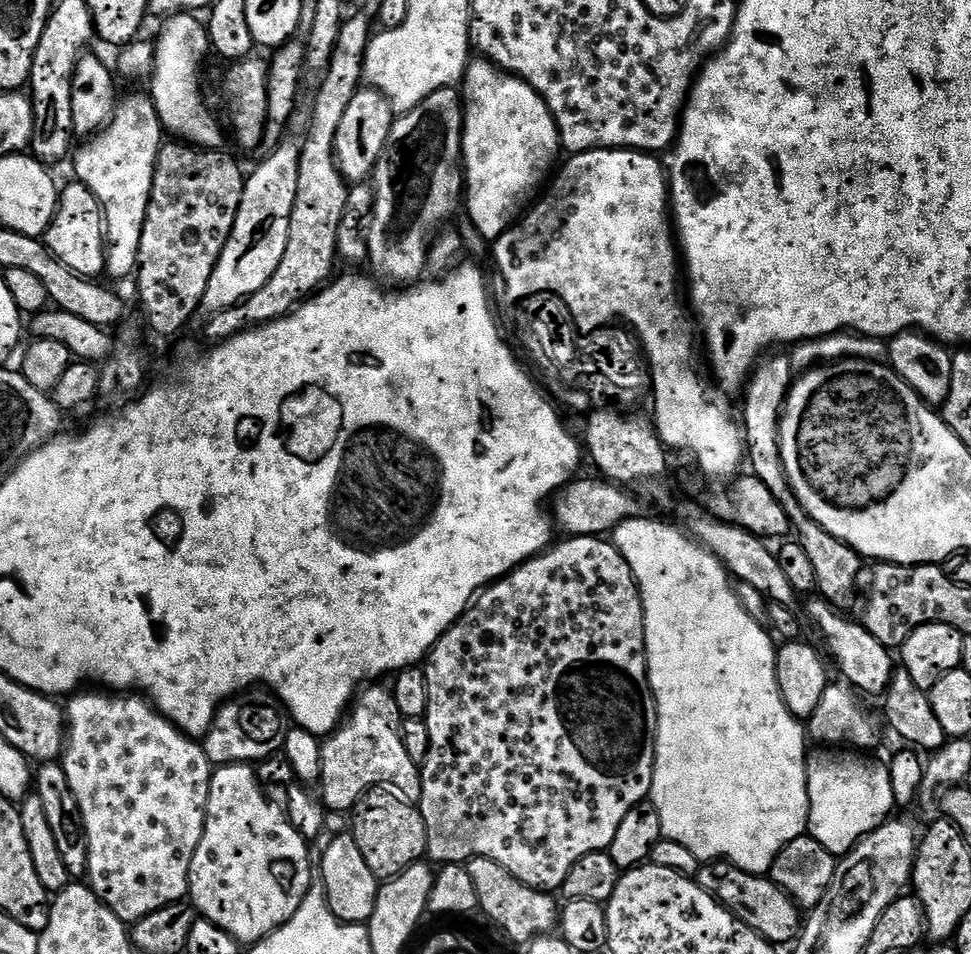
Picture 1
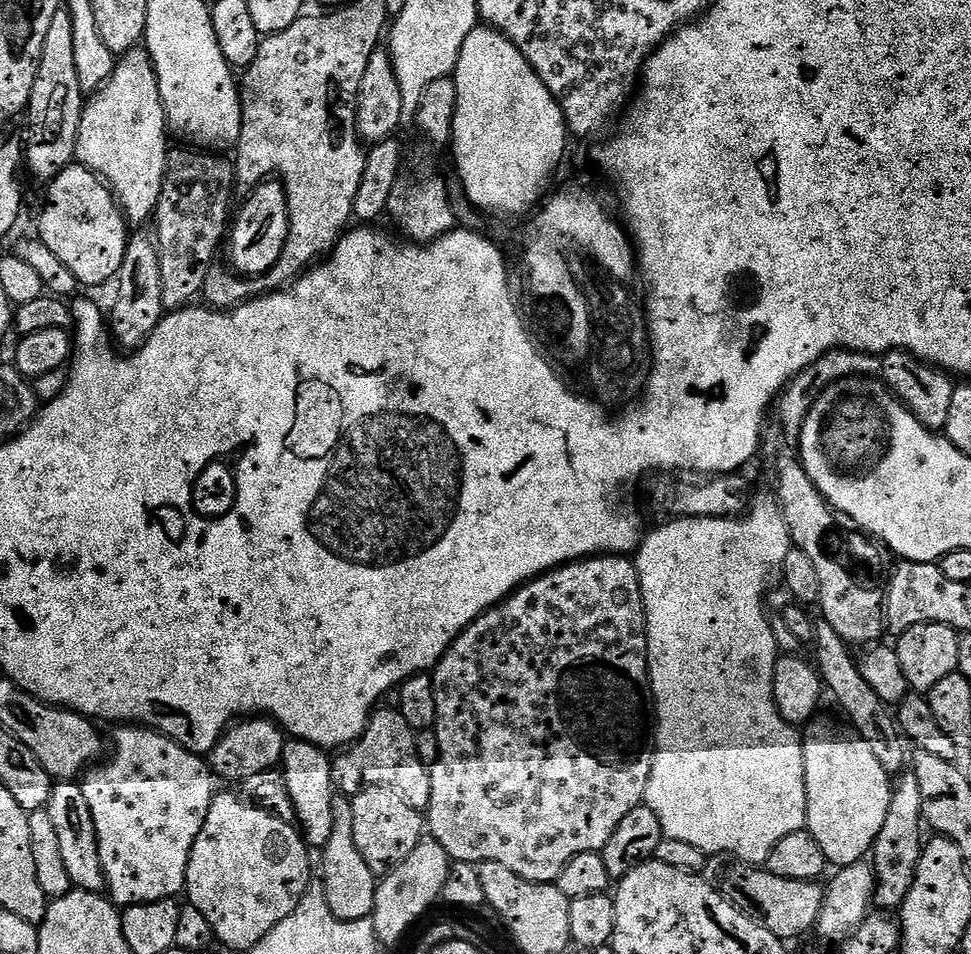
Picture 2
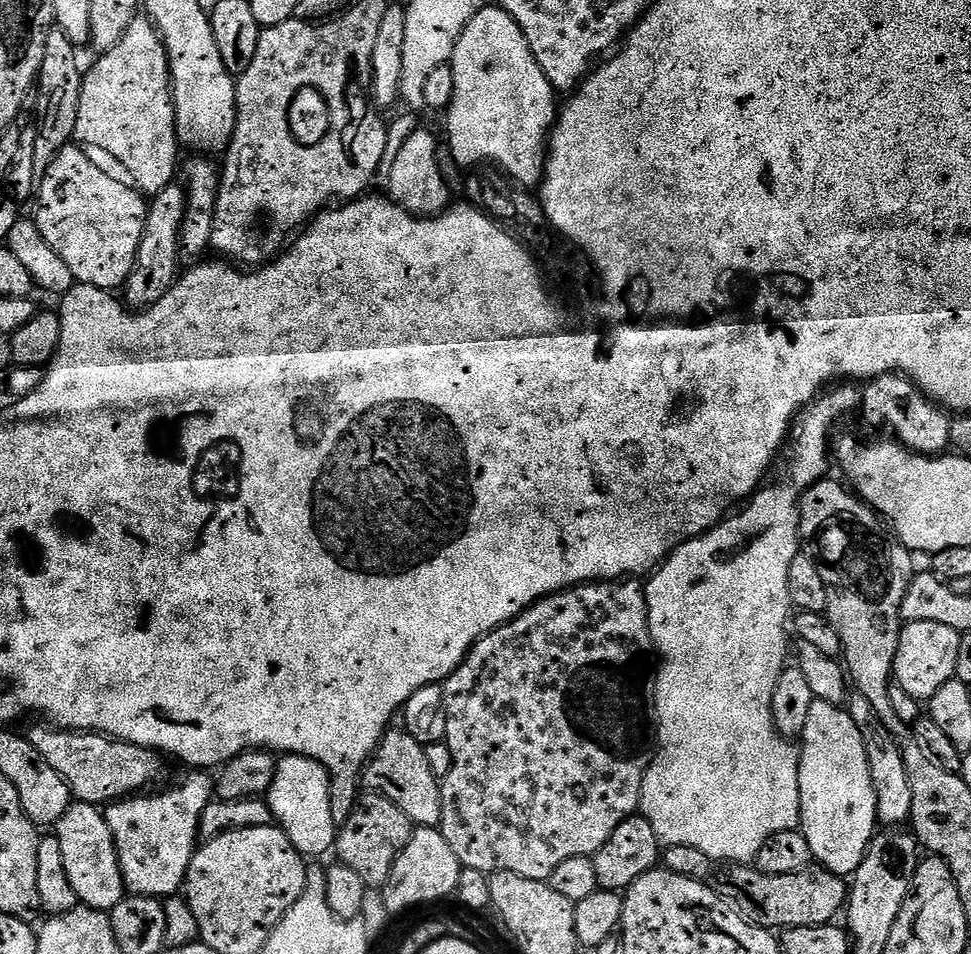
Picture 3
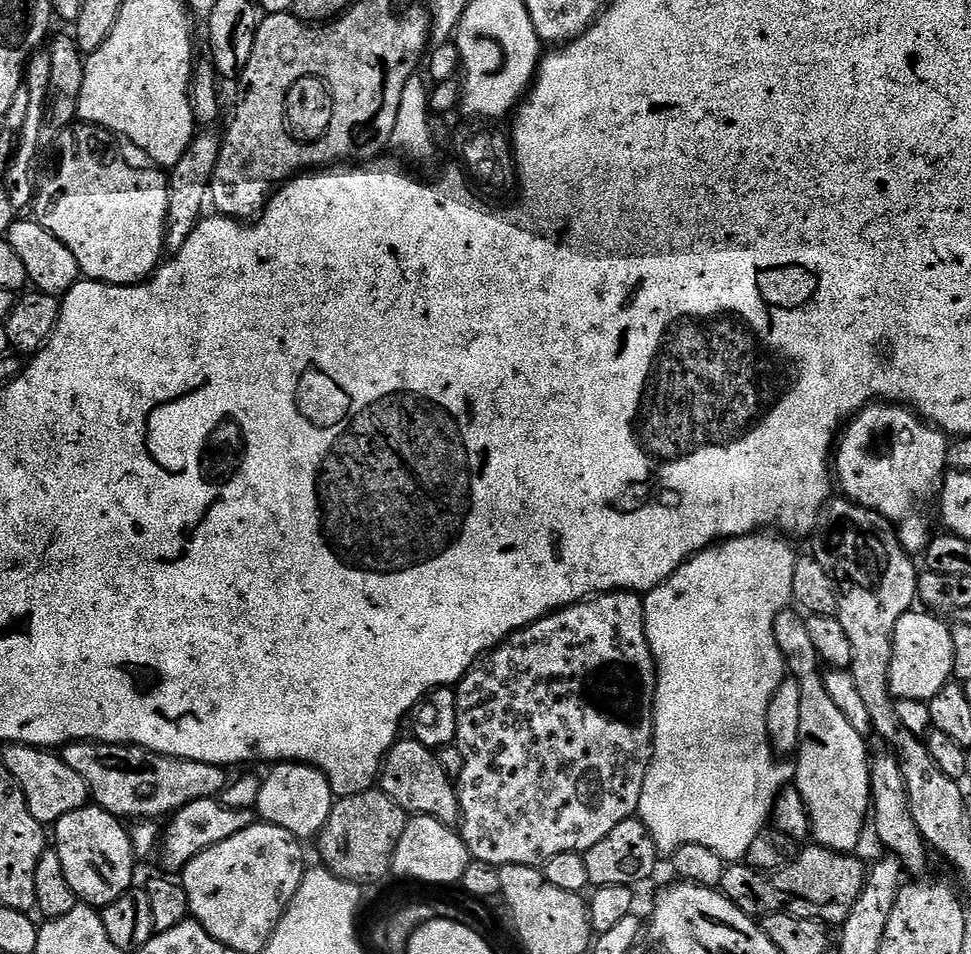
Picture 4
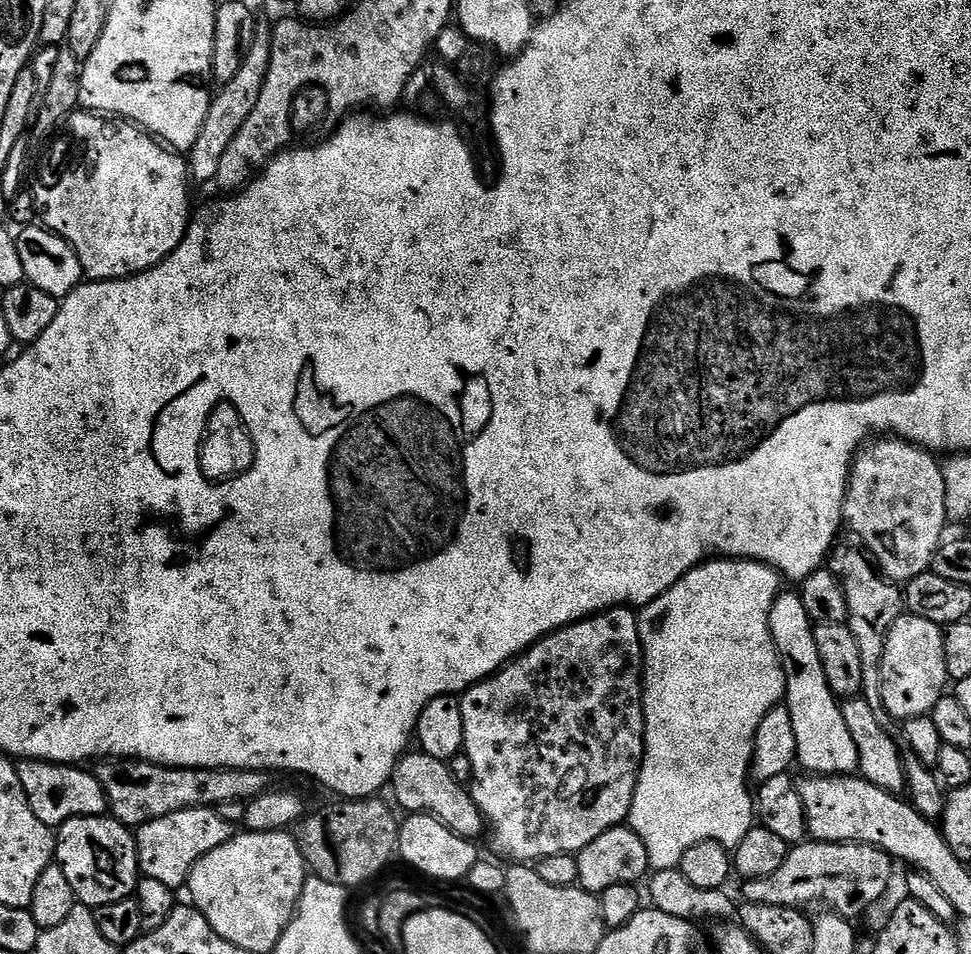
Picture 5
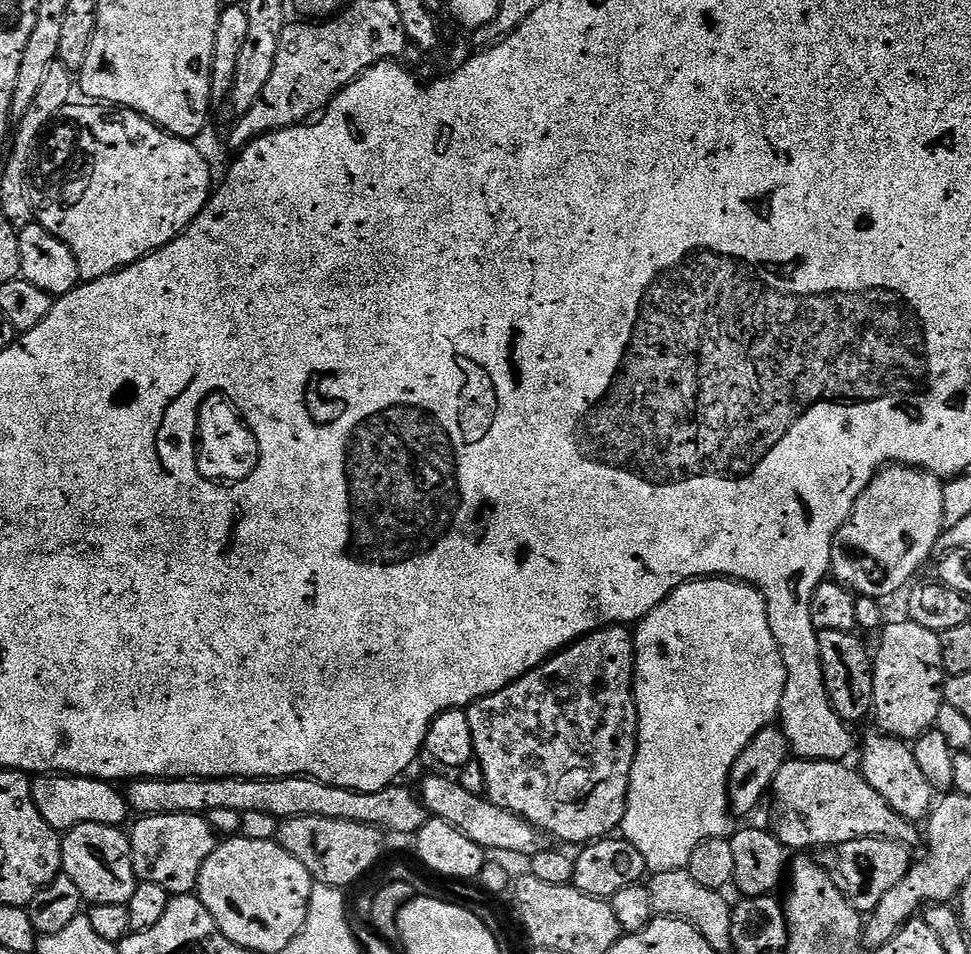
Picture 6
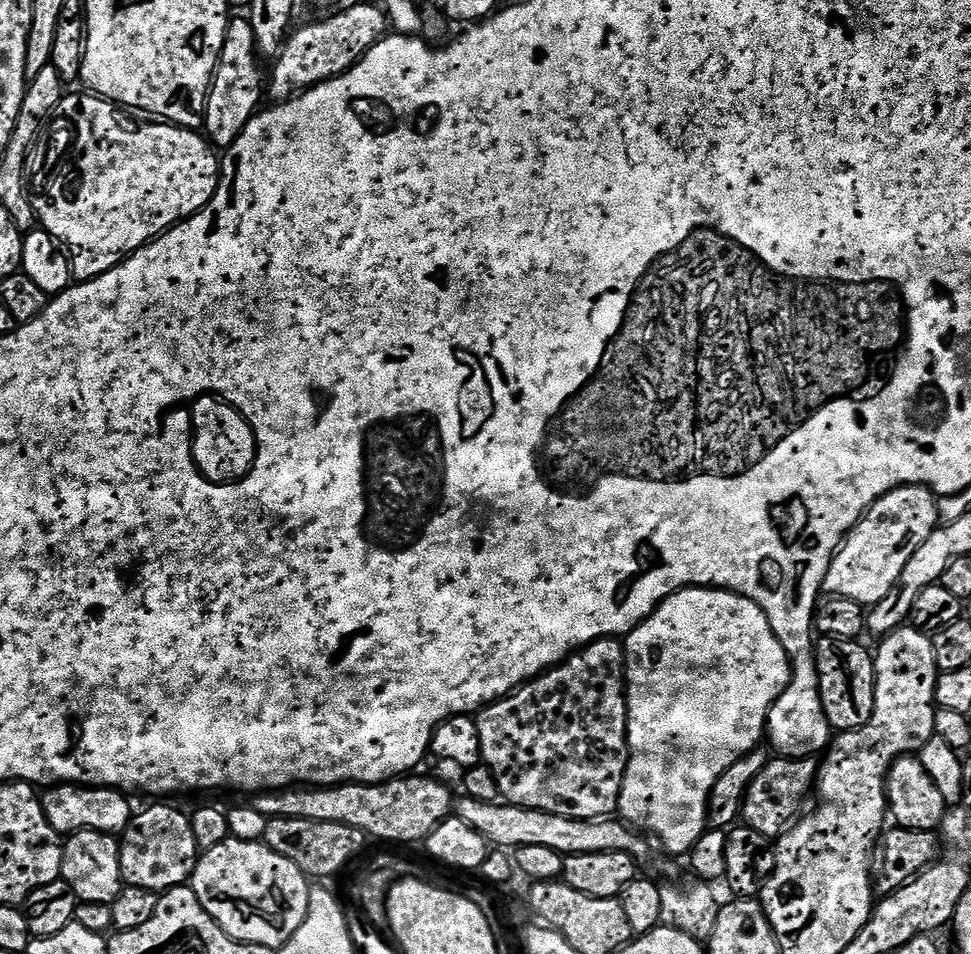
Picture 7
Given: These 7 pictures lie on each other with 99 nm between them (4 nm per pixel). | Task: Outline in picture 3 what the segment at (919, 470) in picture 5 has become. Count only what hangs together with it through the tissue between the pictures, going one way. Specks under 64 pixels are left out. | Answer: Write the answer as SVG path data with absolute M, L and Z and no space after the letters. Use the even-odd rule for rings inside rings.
M887 372L881 376L867 381L863 389L864 403L862 413L872 424L889 424L896 433L895 439L903 444L910 452L919 452L921 454L940 454L945 451L952 443L952 420L949 413L941 408L939 404L928 399L920 387L913 380L899 372Z

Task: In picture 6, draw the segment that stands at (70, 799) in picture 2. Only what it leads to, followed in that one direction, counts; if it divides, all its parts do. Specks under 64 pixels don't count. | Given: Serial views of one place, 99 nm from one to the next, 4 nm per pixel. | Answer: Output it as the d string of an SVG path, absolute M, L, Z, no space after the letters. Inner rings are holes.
M79 824L63 833L62 846L63 875L78 886L81 901L93 904L126 904L134 894L137 878L130 862L128 832L115 824Z

